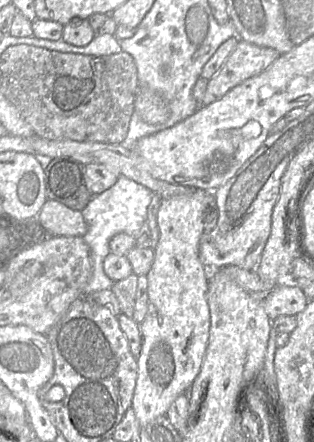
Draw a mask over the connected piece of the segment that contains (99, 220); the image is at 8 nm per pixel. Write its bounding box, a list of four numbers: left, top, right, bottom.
[81,175,153,295]

